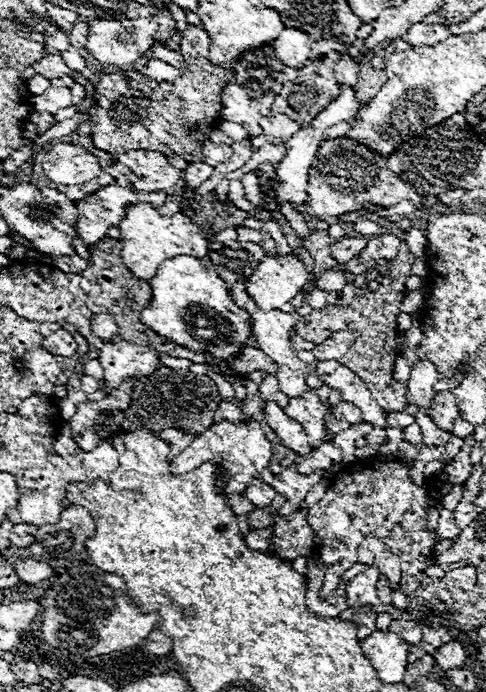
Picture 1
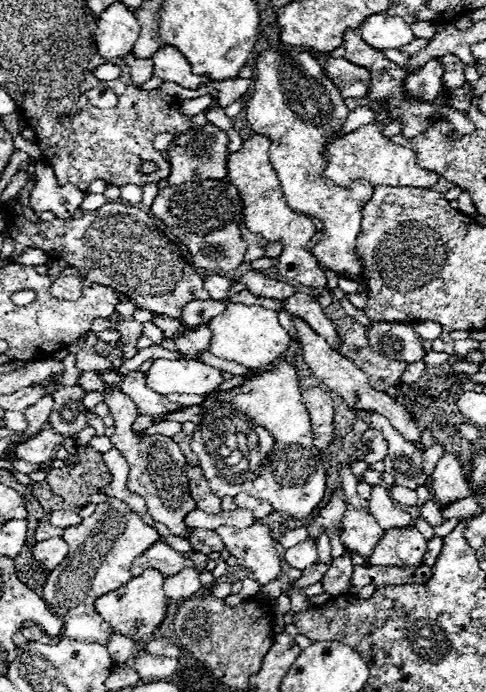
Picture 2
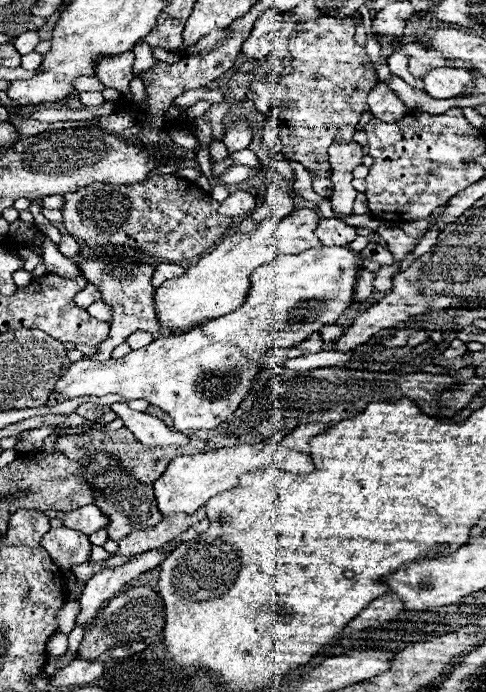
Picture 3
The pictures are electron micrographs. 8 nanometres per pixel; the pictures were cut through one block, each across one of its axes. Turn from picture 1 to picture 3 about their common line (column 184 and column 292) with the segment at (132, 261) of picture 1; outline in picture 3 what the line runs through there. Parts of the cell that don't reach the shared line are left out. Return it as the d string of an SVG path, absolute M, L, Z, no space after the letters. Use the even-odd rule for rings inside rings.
M302 208L292 216L280 220L278 224L264 220L248 234L232 234L224 238L212 252L204 254L194 266L190 266L180 278L166 280L154 294L154 308L158 314L158 324L162 334L172 330L198 328L202 322L220 318L234 312L244 304L250 290L250 274L276 258L276 254L300 254L314 246L322 246L314 236L314 226L318 226L316 212Z

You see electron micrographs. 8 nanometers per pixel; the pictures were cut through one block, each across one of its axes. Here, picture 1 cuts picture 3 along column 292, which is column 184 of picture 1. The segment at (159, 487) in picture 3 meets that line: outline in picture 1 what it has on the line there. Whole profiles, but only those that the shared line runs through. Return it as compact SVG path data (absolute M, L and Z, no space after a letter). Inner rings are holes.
M252 418L246 422L240 422L240 424L222 420L220 424L212 424L206 432L196 436L194 442L170 462L170 472L178 476L178 474L198 468L202 462L208 462L212 458L222 458L224 468L230 472L230 476L248 486L252 478L257 478L264 468L268 468L268 464L272 460L272 444L266 438L262 426Z

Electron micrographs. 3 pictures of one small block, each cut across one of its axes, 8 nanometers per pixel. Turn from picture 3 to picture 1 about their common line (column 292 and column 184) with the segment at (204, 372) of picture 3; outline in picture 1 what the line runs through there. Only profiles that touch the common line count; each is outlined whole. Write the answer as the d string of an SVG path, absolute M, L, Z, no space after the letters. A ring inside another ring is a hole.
M174 256L158 266L158 272L150 282L150 304L140 312L142 322L156 334L166 336L178 346L190 350L202 350L214 358L234 356L250 338L250 316L238 308L230 294L228 284L216 274L214 268L206 268L200 258Z

